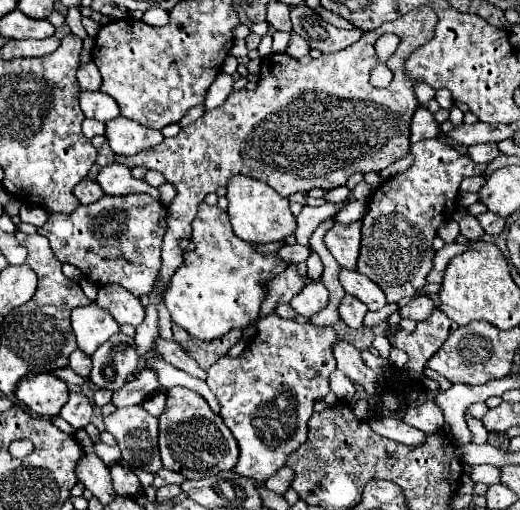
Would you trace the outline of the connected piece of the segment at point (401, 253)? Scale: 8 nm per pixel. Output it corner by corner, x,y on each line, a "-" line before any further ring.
438,138
412,144
410,150
416,158
414,164
406,172
388,178
374,190
368,202
368,214
362,218
358,272
376,282
384,290
390,304
414,296
428,284
426,276
432,270
432,260
436,254
432,240
438,226
456,210
460,182
468,176
484,174
486,170
484,164
470,162
468,156
460,156

